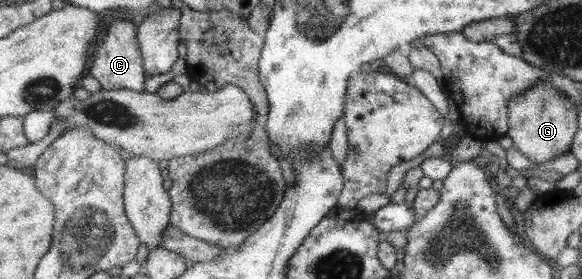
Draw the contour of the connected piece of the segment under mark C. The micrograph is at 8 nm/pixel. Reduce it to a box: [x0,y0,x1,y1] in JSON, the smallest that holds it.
[90,17,146,92]

